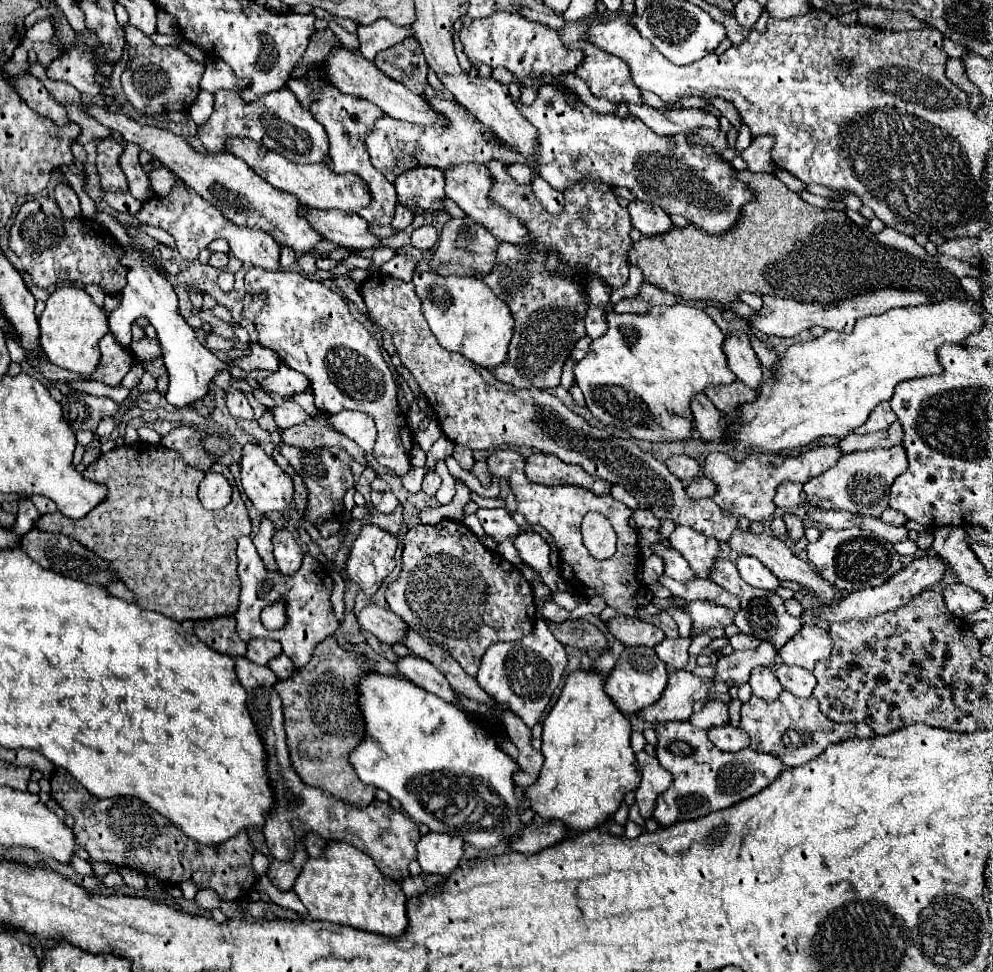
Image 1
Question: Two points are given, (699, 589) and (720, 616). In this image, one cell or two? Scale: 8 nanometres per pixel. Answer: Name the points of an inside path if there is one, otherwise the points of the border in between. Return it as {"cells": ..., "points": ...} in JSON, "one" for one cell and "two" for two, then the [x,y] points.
{"cells":"two","points":[[672,596],[674,598],[680,597],[687,601],[716,601],[732,609],[732,612],[736,612]]}

